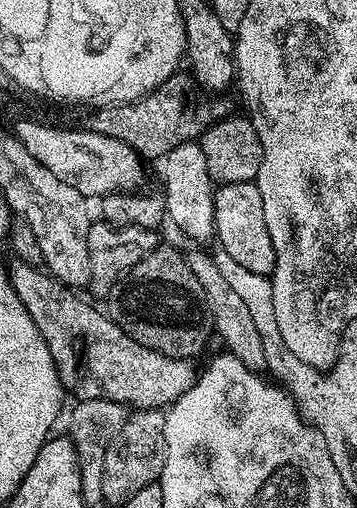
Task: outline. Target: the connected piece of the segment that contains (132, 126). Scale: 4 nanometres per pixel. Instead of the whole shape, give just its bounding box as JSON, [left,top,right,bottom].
[86,73,230,160]

